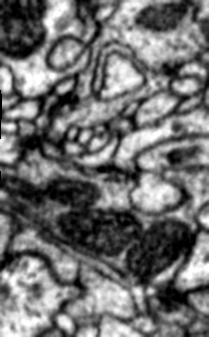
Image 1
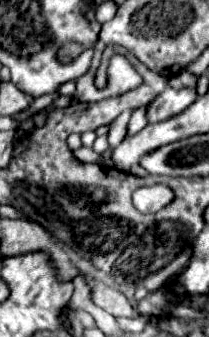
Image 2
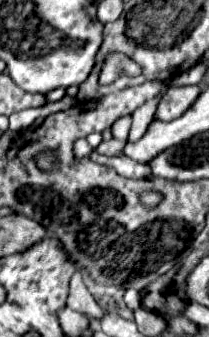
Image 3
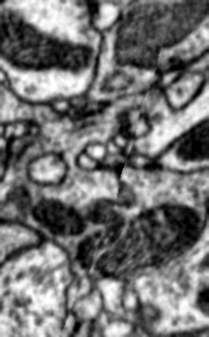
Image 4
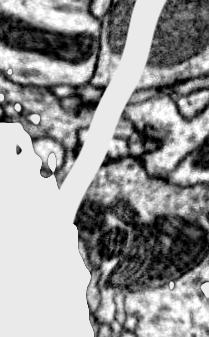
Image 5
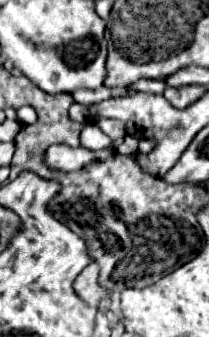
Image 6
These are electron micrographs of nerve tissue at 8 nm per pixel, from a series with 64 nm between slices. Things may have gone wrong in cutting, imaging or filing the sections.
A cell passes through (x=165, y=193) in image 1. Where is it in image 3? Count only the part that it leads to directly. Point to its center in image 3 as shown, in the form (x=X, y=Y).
(x=149, y=199)

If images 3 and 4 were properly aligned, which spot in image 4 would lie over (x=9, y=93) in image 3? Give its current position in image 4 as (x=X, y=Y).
(x=6, y=103)

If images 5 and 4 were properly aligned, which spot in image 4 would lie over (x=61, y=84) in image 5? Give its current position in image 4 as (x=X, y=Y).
(x=68, y=98)

